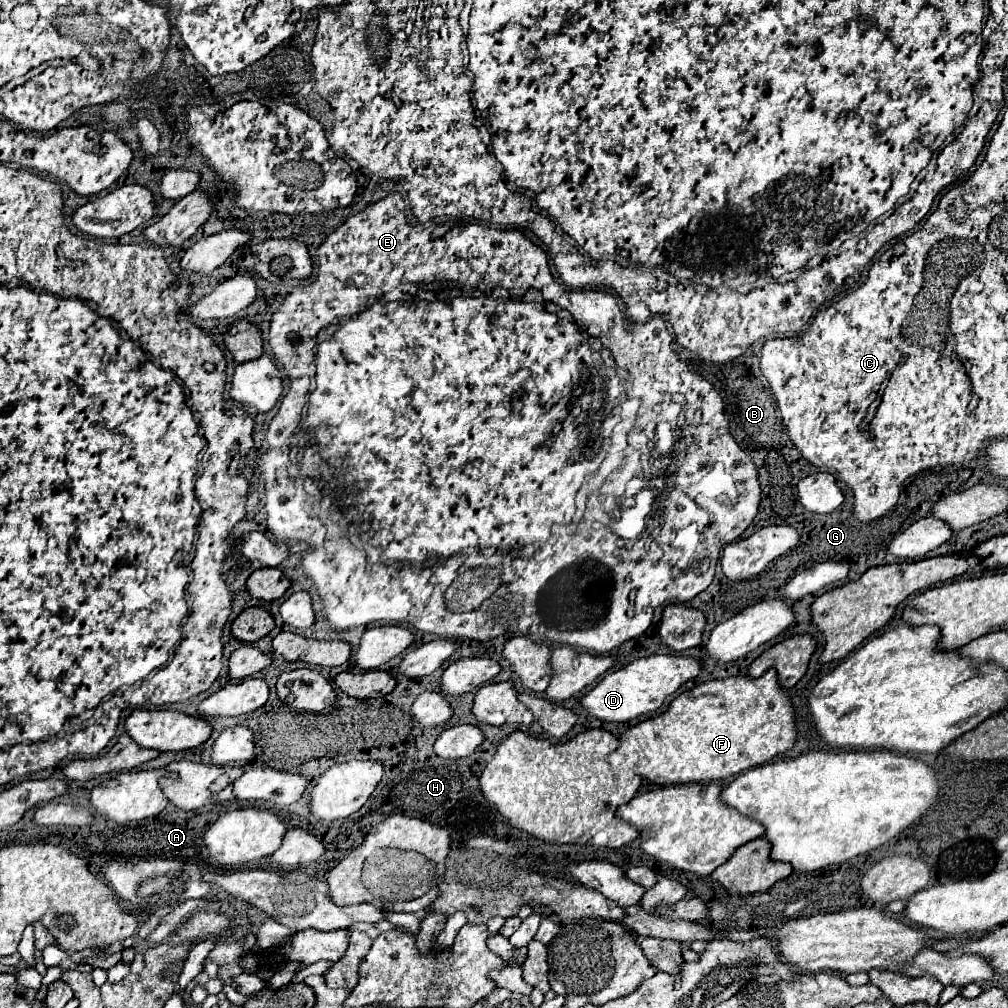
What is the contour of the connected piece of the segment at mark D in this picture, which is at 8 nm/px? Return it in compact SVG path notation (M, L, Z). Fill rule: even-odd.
M667 654L667 656L637 658L631 664L605 674L603 680L585 698L581 698L581 706L603 722L629 722L637 716L661 710L667 696L677 692L685 682L697 678L701 670L703 662L691 656Z

